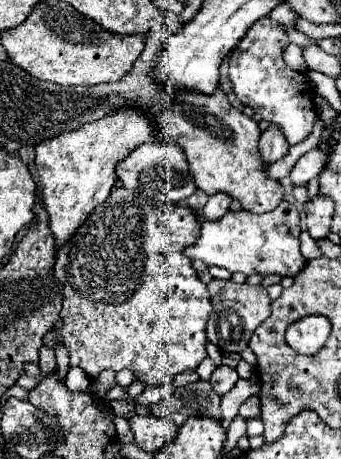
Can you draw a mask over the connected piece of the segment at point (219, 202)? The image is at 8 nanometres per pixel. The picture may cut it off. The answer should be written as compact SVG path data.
M214 193L204 205L202 215L206 219L220 219L230 209L230 203L232 203L232 197L228 197L226 193Z

